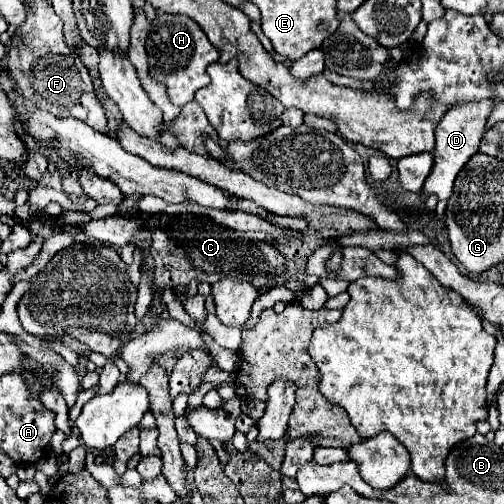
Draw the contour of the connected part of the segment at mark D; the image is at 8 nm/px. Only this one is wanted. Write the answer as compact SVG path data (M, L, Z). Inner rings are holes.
M492 99L464 101L464 103L456 103L456 107L452 107L442 117L442 121L436 127L434 165L432 165L432 171L430 171L428 179L424 181L422 199L426 199L428 195L436 195L438 199L448 199L452 195L452 185L454 185L456 175L468 163L468 159L478 151L478 143L486 133L486 119L488 119L492 107L494 107Z

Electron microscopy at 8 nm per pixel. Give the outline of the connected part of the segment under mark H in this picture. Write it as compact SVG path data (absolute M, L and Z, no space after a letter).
M158 13L158 17L154 19L146 39L146 51L150 59L152 77L168 87L168 97L178 107L190 103L194 99L194 93L210 83L206 67L210 63L216 63L220 57L218 49L208 41L208 37L196 25L196 21L184 15L168 15L168 13Z

